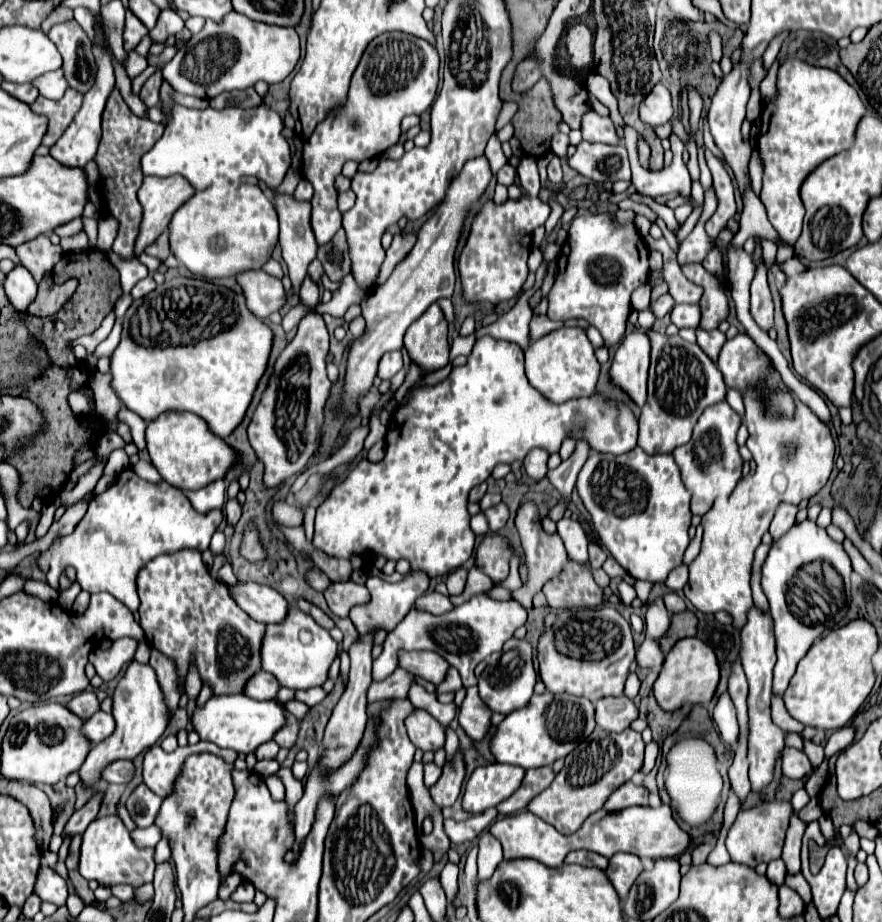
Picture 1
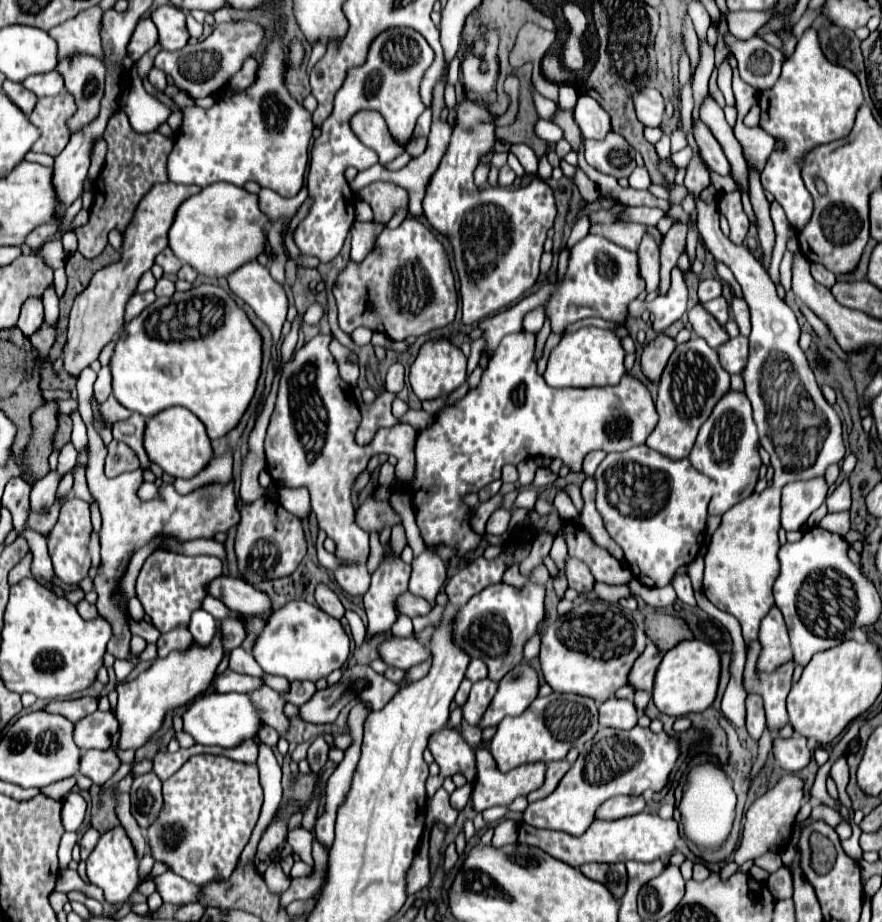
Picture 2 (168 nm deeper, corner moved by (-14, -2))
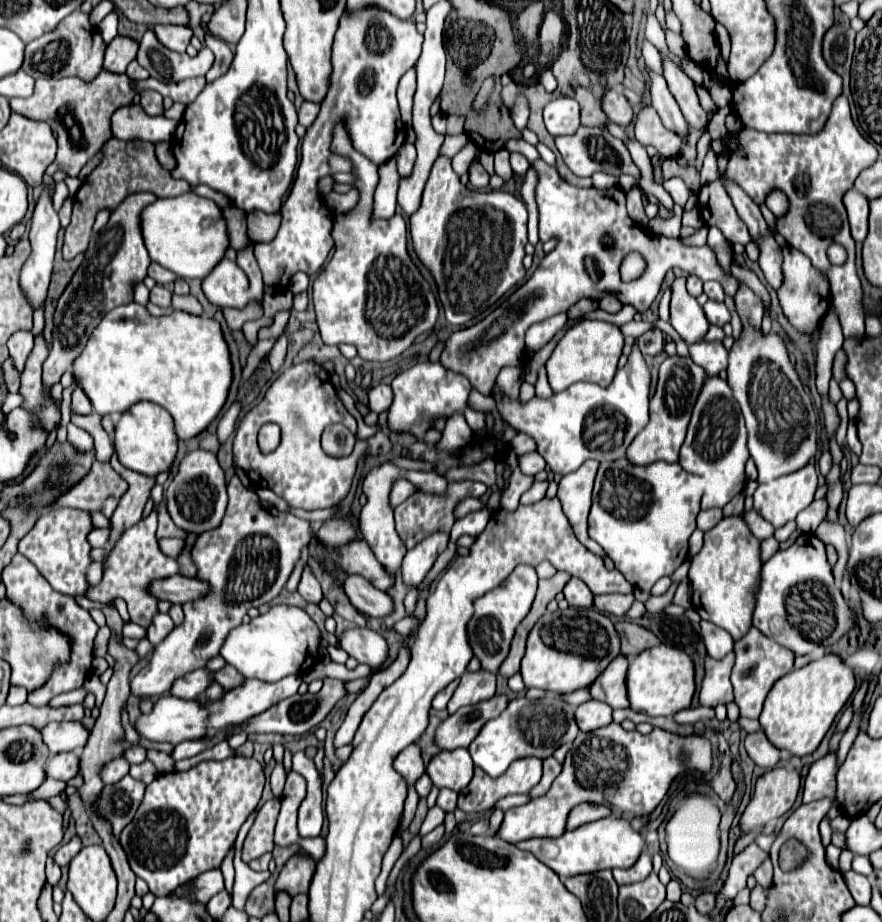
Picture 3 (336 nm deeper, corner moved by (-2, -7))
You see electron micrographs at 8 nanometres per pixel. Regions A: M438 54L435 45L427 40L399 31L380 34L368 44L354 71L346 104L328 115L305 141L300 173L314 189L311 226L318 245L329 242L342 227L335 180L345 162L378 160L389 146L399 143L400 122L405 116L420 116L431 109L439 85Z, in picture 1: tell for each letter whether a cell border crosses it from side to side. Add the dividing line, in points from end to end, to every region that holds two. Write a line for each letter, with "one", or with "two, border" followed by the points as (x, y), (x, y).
A: one

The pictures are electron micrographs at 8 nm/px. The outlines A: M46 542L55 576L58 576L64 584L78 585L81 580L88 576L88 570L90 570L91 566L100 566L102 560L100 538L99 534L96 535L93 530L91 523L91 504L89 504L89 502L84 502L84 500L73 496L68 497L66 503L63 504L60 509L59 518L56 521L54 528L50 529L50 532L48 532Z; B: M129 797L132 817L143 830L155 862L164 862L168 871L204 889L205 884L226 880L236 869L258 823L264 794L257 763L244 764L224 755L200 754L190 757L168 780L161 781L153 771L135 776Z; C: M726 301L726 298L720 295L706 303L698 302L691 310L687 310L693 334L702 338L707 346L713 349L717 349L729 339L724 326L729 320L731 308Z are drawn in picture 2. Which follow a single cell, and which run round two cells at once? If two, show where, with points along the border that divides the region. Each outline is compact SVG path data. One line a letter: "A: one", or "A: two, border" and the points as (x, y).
A: two, border (93, 530), (89, 535), (87, 544), (91, 565)
B: two, border (163, 781), (161, 785), (161, 807), (157, 816), (144, 831)
C: two, border (703, 303), (703, 307), (723, 327)

